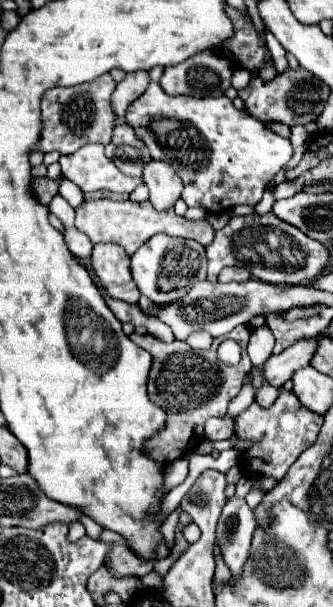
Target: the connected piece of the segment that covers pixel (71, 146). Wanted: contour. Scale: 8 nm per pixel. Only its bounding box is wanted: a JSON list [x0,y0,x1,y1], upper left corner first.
[35,74,115,154]

